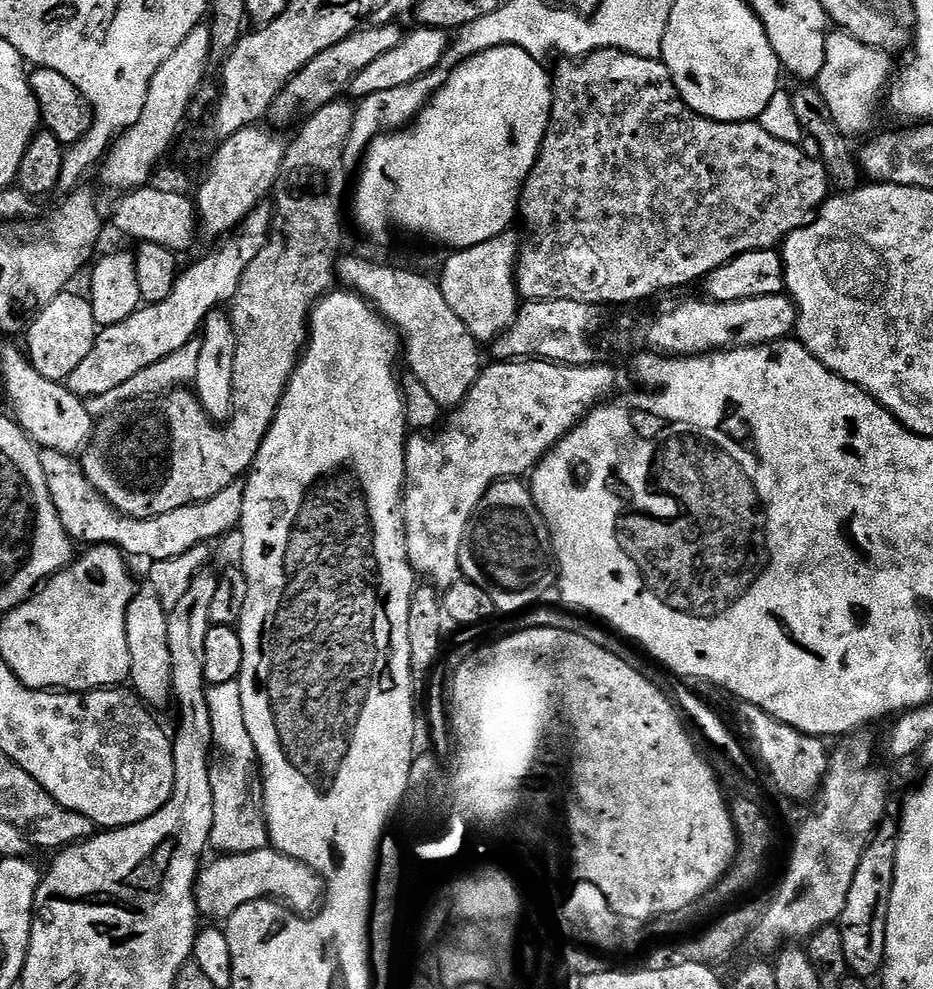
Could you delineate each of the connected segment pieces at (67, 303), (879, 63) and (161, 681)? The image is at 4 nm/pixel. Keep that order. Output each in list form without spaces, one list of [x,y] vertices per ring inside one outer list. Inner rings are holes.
[[[72,290],[59,292],[32,317],[27,332],[26,355],[32,361],[34,370],[38,370],[42,378],[67,381],[68,376],[74,374],[74,370],[78,370],[78,365],[86,359],[86,354],[90,354],[98,335],[92,301],[87,295],[75,296]]]
[[[832,30],[827,33],[826,58],[820,77],[814,84],[830,106],[830,113],[834,116],[838,130],[845,136],[856,138],[863,132],[873,131],[872,119],[876,116],[876,107],[885,99],[886,89],[894,76],[892,60],[889,53],[874,46],[866,46],[866,42],[858,42],[858,38],[854,38],[849,32]]]
[[[137,591],[132,597],[130,606],[126,610],[126,646],[130,650],[130,677],[131,691],[140,697],[149,709],[157,710],[165,700],[172,695],[172,671],[170,670],[170,642],[168,641],[168,613],[164,612],[162,602],[155,592]]]

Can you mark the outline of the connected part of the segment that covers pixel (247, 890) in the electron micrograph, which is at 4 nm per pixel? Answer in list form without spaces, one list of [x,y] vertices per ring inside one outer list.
[[[269,846],[253,852],[220,854],[199,869],[194,887],[194,903],[201,917],[227,918],[238,906],[254,900],[274,900],[293,914],[308,914],[321,903],[322,880],[300,860]]]

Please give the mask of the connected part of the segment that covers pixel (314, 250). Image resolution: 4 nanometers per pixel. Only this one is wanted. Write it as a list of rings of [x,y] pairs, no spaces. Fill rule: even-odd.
[[[344,98],[331,100],[311,113],[307,117],[308,121],[301,126],[300,133],[288,143],[280,179],[274,189],[272,235],[268,237],[268,244],[262,246],[258,258],[246,266],[238,294],[230,302],[232,330],[236,333],[236,353],[232,416],[226,421],[226,426],[221,427],[204,413],[195,391],[172,390],[155,398],[125,400],[114,411],[99,417],[93,427],[91,439],[83,449],[82,456],[92,460],[88,466],[86,464],[86,468],[91,479],[98,482],[101,492],[120,492],[118,511],[121,516],[133,516],[139,520],[158,518],[158,514],[170,514],[170,510],[200,504],[226,490],[226,486],[237,483],[251,469],[276,416],[276,407],[284,397],[292,371],[296,369],[307,345],[312,309],[334,284],[334,269],[342,252],[340,243],[344,240],[344,220],[340,217],[340,207],[346,204],[344,151],[354,126],[354,118],[358,115],[357,109],[351,108],[346,101]]]

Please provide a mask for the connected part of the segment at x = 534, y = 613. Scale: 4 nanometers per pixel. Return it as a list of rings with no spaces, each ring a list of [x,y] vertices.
[[[533,606],[519,613],[519,615],[494,615],[488,620],[483,620],[480,624],[469,624],[467,626],[457,627],[455,629],[456,633],[452,636],[452,641],[450,641],[449,644],[447,641],[446,656],[449,656],[452,662],[459,662],[464,659],[466,654],[480,651],[489,638],[499,638],[513,632],[519,632],[521,629],[525,628],[549,628],[550,630],[566,630],[570,634],[582,634],[582,638],[590,638],[590,642],[594,642],[594,646],[602,646],[602,650],[610,650],[610,654],[622,658],[622,662],[626,662],[630,666],[639,669],[645,667],[645,657],[638,651],[635,643],[629,642],[625,637],[617,634],[615,631],[601,626],[595,619],[589,618],[584,614],[577,614],[572,610],[565,610],[563,607],[560,607],[561,609],[540,607],[544,606]]]

